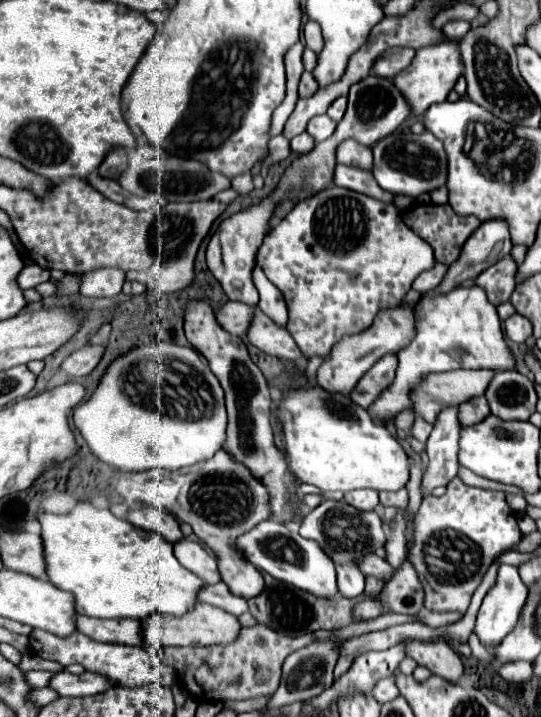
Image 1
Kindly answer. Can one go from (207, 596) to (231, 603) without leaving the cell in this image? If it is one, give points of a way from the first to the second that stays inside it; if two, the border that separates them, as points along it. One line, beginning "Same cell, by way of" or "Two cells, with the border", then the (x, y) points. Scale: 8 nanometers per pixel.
Same cell, by way of (219, 601)

